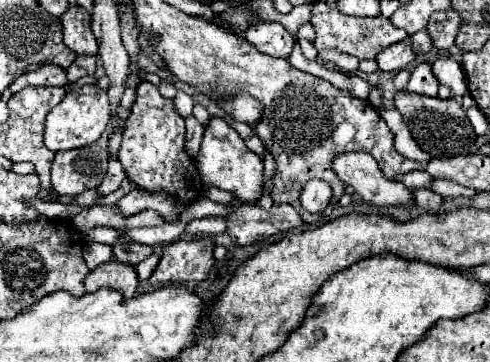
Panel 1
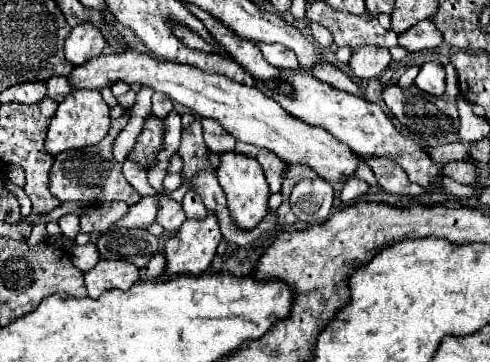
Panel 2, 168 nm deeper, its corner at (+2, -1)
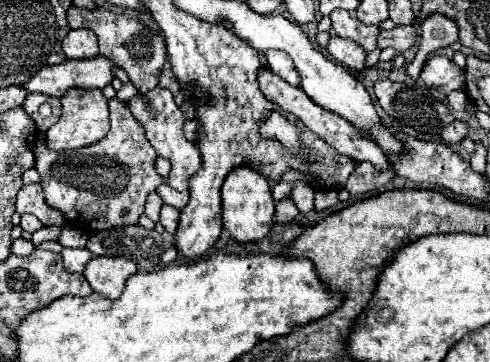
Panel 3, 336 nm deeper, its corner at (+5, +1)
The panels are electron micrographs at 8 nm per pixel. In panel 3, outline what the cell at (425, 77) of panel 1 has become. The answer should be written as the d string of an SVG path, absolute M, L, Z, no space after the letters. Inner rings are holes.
M433 56L421 70L421 80L443 94L451 90L465 90L465 70L447 56Z

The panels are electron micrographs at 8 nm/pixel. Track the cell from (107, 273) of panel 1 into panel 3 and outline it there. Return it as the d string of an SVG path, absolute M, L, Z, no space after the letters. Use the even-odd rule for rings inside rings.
M95 256L85 266L85 278L91 284L91 288L105 298L119 298L125 282L129 276L137 272L137 266L129 258L107 258L107 256Z

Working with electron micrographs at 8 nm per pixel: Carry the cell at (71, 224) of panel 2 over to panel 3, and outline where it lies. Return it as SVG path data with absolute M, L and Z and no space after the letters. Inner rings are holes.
M27 184L19 190L17 194L17 202L15 202L15 210L23 216L23 214L33 214L35 218L41 220L43 226L65 226L69 222L63 220L61 212L53 212L53 208L49 208L45 204L43 192L41 192L41 184Z

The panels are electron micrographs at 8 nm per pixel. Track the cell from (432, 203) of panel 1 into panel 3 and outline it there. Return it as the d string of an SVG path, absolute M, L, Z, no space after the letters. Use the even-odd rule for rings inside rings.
M269 68L261 70L261 74L259 74L259 86L261 86L261 92L263 92L271 102L275 102L277 106L281 106L281 110L293 112L309 130L313 130L317 136L321 136L321 138L323 138L331 148L335 148L337 152L341 152L341 154L345 154L345 156L349 156L349 158L353 158L353 160L357 160L357 162L367 160L367 162L371 162L373 166L377 166L377 170L389 170L389 168L391 168L391 164L389 164L387 158L383 156L381 148L377 148L377 144L373 144L371 140L367 140L367 138L363 138L359 132L355 132L355 128L353 128L351 124L347 124L341 116L337 116L337 114L333 114L333 112L327 112L327 110L319 108L317 104L313 104L313 102L309 100L309 96L307 96L301 88L295 88L295 86L287 84L283 78L275 76Z

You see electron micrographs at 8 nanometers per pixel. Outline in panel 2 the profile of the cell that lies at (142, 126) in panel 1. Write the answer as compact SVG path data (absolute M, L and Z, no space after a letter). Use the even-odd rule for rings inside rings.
M150 114L144 122L144 130L140 132L140 138L136 140L134 150L130 150L128 160L134 164L142 166L144 170L150 170L156 166L156 156L162 148L162 138L164 138L164 120Z

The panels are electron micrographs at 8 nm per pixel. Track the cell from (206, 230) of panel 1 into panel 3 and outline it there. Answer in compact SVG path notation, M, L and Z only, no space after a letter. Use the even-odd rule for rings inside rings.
M161 184L161 188L157 188L157 194L161 196L161 200L169 206L175 206L175 208L185 208L185 204L189 202L189 194L187 192L177 192L173 190L169 184Z

